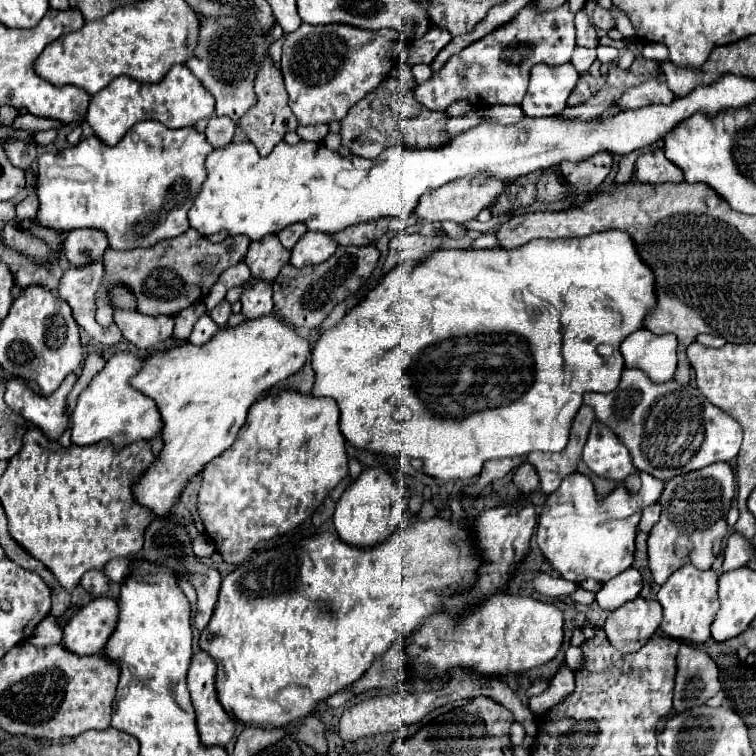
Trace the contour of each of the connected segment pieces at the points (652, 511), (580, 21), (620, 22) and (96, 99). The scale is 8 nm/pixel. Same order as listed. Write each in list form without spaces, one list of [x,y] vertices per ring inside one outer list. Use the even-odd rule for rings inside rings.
[[[652,504],[652,506],[646,506],[642,510],[642,518],[640,518],[640,530],[642,532],[650,532],[652,526],[658,522],[660,518],[660,504]]]
[[[580,10],[576,14],[576,42],[578,42],[578,46],[586,46],[586,48],[598,46],[596,28],[584,10]]]
[[[612,6],[612,14],[614,14],[614,18],[616,18],[616,30],[620,30],[624,36],[634,38],[634,36],[636,36],[636,32],[634,32],[634,26],[630,24],[628,16],[624,16],[624,14],[622,14],[620,10],[616,10],[614,6]]]
[[[176,64],[158,84],[142,84],[132,78],[114,78],[106,88],[92,96],[88,106],[86,122],[92,126],[94,134],[108,146],[120,142],[120,138],[142,120],[158,120],[166,128],[192,126],[202,118],[214,114],[214,96],[200,84],[200,80],[184,66]]]

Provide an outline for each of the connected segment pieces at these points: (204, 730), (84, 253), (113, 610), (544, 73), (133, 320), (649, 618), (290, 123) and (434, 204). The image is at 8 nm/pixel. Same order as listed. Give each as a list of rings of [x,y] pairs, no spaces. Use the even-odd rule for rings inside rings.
[[[196,652],[192,656],[192,662],[190,662],[190,668],[188,668],[188,676],[186,676],[186,682],[188,682],[188,690],[190,690],[190,696],[192,696],[192,704],[194,704],[194,710],[196,710],[196,726],[198,726],[198,736],[200,736],[200,742],[204,746],[226,746],[234,734],[236,734],[236,724],[234,720],[226,714],[226,710],[220,706],[218,698],[216,698],[216,690],[214,690],[214,660],[204,654],[204,652]]]
[[[92,228],[70,230],[62,240],[62,252],[66,252],[66,262],[70,266],[90,266],[100,262],[106,248],[106,234]]]
[[[94,598],[64,626],[62,646],[78,656],[100,654],[118,620],[118,604],[112,598]]]
[[[570,62],[562,66],[536,64],[530,74],[528,92],[520,104],[524,116],[528,118],[546,118],[558,114],[574,90],[580,74]]]
[[[118,308],[114,312],[114,324],[120,328],[122,336],[142,350],[158,348],[172,338],[174,318],[170,316],[146,316],[136,310]]]
[[[638,596],[608,614],[604,632],[616,650],[628,654],[642,648],[642,644],[658,630],[660,622],[662,606],[656,600]]]
[[[266,56],[264,64],[262,64],[262,68],[258,72],[254,88],[256,88],[256,94],[258,94],[258,104],[252,106],[244,114],[244,118],[240,120],[238,126],[248,136],[248,140],[256,144],[256,148],[258,148],[260,154],[268,154],[272,150],[272,146],[276,146],[280,140],[284,140],[286,132],[296,130],[298,122],[296,122],[296,116],[290,112],[290,106],[288,106],[288,96],[286,96],[286,90],[284,90],[280,68],[272,66],[270,56]]]
[[[482,176],[482,180],[454,180],[454,184],[446,184],[434,192],[426,192],[426,196],[422,196],[422,200],[416,206],[416,216],[428,222],[466,222],[476,218],[480,210],[490,208],[496,202],[496,198],[504,192],[504,188],[506,184],[502,184],[502,180],[486,180],[486,176]]]

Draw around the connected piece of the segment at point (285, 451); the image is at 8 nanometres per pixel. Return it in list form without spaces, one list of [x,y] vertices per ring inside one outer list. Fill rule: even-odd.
[[[296,390],[270,394],[250,406],[246,424],[240,428],[234,446],[204,468],[198,492],[198,514],[224,562],[238,566],[256,550],[258,542],[272,540],[300,526],[338,482],[348,476],[348,456],[344,436],[338,430],[338,418],[340,412],[332,398],[316,398],[312,394],[298,394]]]

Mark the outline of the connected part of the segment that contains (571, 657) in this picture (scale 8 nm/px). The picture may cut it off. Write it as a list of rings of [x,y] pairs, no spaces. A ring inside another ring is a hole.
[[[570,646],[566,650],[566,666],[572,670],[572,672],[578,672],[578,668],[582,668],[582,650],[576,648],[576,646]]]

